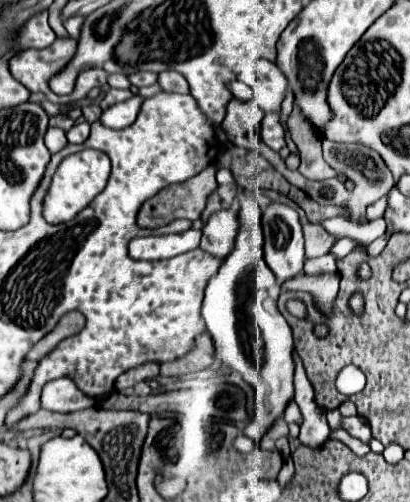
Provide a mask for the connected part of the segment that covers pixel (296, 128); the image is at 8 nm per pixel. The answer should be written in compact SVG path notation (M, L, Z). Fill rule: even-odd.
M293 108L287 120L289 136L295 142L299 154L301 154L301 166L299 172L308 180L323 181L331 177L338 177L345 182L345 178L337 174L321 156L321 136L317 130L309 124L307 118L303 118L299 108Z

